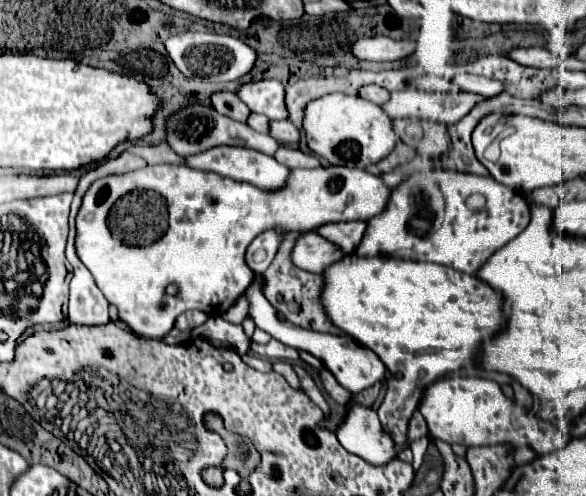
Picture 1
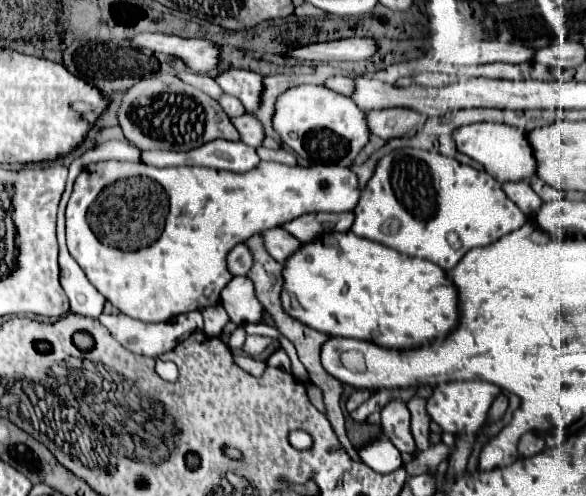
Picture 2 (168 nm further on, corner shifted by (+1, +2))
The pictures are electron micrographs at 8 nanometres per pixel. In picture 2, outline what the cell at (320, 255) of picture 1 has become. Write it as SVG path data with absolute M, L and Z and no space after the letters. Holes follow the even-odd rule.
M270 229L268 233L264 233L264 241L268 253L280 263L286 261L292 253L296 253L302 247L302 241L292 237L286 229Z

